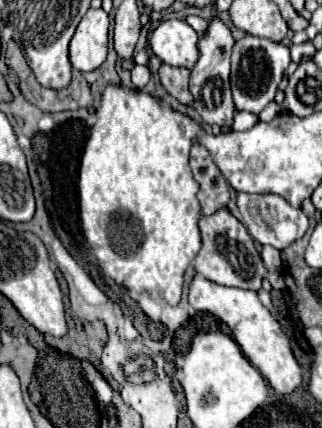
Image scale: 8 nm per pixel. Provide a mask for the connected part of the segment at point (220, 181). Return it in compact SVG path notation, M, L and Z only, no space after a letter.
M194 145L190 151L190 167L194 179L200 183L198 201L204 215L214 215L218 209L226 209L230 203L230 187L224 179L224 173L210 157L208 149L202 145Z

